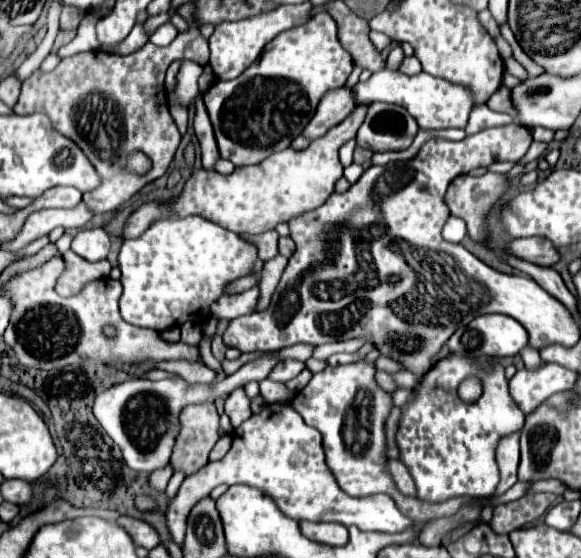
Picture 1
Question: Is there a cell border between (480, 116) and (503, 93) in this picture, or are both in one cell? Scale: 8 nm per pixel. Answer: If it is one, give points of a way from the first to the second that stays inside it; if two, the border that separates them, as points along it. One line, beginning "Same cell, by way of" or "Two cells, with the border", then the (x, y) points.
Two cells, with the border (487, 105), (493, 111), (506, 113), (516, 118)

